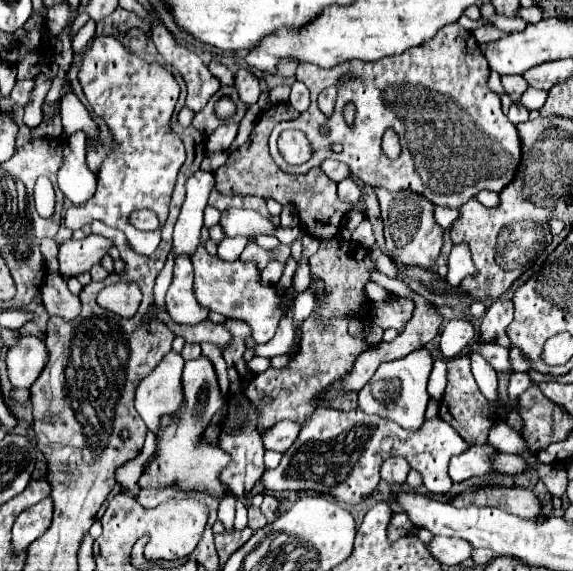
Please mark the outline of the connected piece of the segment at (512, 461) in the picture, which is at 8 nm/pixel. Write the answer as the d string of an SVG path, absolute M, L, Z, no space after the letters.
M500 454L496 460L494 460L494 472L502 472L502 474L520 474L520 472L526 472L526 462L520 458L520 456L514 456L514 454Z

